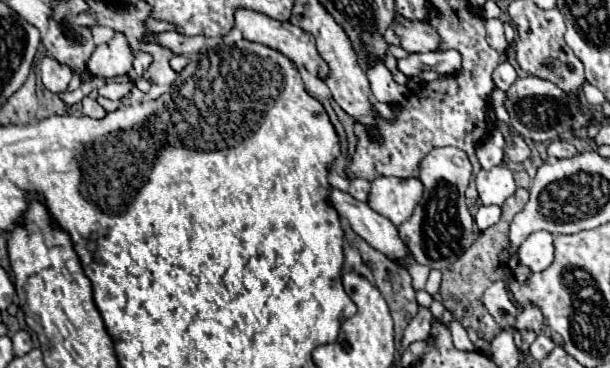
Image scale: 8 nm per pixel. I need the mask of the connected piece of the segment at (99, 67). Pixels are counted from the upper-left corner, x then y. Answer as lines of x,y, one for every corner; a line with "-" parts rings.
115,34
109,42
99,44
87,62
87,70
95,78
125,76
133,66
133,52
123,34

